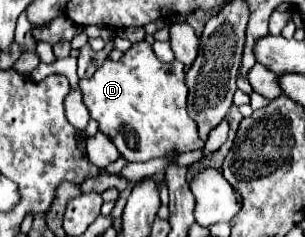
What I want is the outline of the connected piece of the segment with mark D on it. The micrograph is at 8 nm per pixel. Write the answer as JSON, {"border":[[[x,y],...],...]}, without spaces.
{"border":[[[143,41],[131,45],[117,63],[107,59],[91,79],[81,79],[79,87],[91,119],[97,119],[99,131],[115,141],[121,157],[127,161],[151,161],[171,153],[197,151],[205,145],[187,113],[183,75],[185,71],[179,61],[161,63],[151,45]]]}

